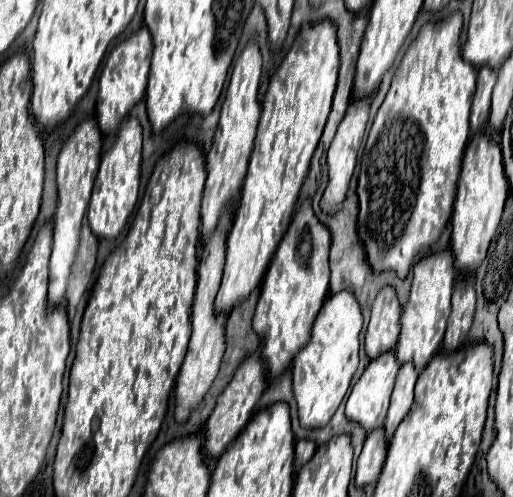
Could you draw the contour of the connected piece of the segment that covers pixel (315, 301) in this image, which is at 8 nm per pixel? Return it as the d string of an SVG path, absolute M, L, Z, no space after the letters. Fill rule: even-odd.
M305 200L293 220L265 272L261 284L261 296L253 316L253 330L263 340L263 358L267 362L269 376L281 376L281 372L291 364L295 354L307 344L313 320L327 298L329 288L329 248L331 234L317 220L311 208L311 200ZM309 242L309 254L301 252L301 244Z

